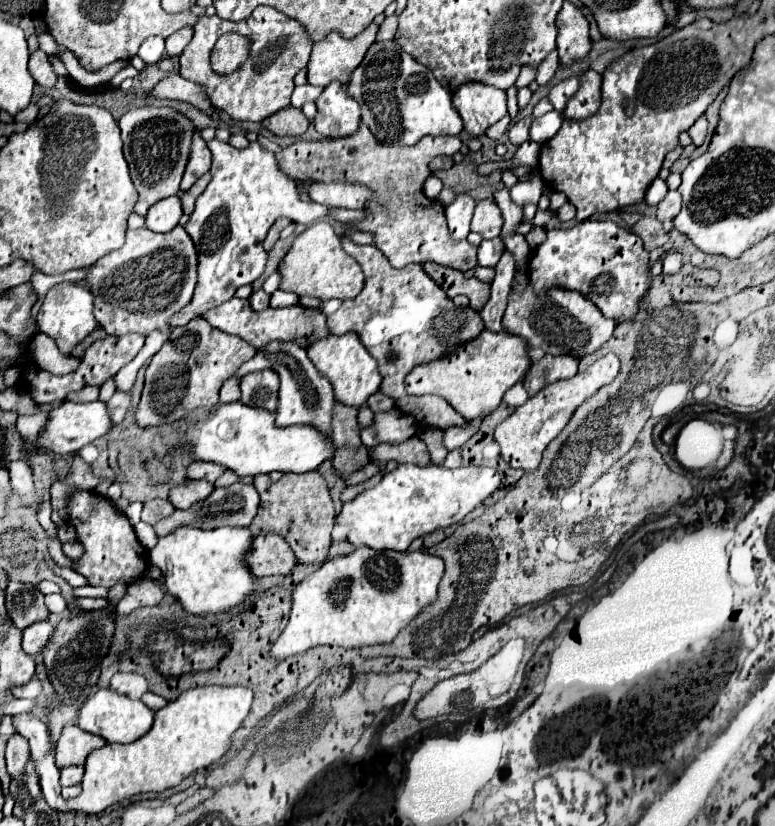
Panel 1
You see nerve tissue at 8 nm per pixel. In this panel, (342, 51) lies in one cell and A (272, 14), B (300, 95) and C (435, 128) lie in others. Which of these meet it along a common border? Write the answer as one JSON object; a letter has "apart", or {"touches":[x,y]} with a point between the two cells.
{"A":{"touches":[310,55]},"B":{"touches":[315,85]},"C":{"touches":[360,62]}}

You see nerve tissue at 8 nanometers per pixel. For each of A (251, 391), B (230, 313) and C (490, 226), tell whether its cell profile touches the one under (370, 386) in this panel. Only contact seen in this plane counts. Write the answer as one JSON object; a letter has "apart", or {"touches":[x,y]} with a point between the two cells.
{"A":"apart","B":{"touches":[316,341]},"C":"apart"}

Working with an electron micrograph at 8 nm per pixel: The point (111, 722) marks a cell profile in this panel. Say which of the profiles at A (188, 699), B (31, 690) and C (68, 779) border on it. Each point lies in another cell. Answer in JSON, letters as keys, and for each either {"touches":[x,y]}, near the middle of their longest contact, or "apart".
{"A":{"touches":[136,739]},"B":"apart","C":"apart"}

